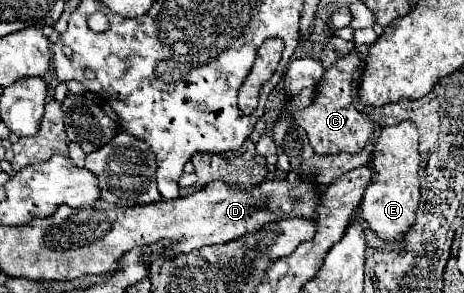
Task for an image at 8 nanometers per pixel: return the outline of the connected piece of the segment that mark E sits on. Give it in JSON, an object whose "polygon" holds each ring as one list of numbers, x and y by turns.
{"polygon":[[401,121,393,127,383,127,375,141,373,151,373,183,363,195,363,217,369,221,371,229,383,239,399,239,415,223,415,209,419,205,419,133,413,121]]}

